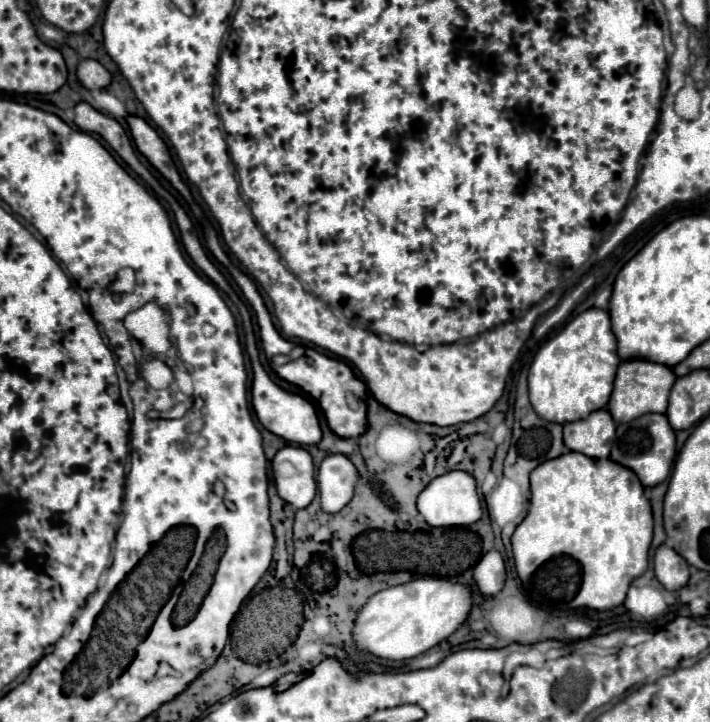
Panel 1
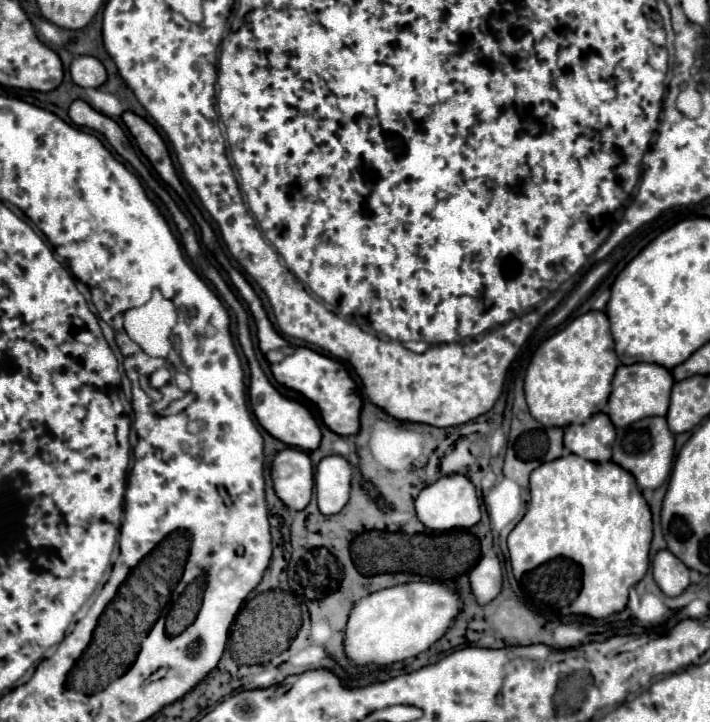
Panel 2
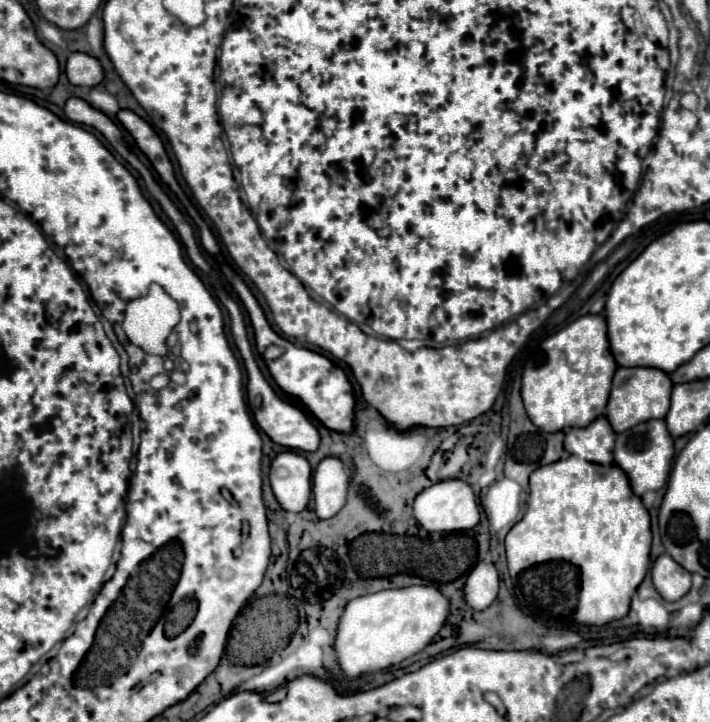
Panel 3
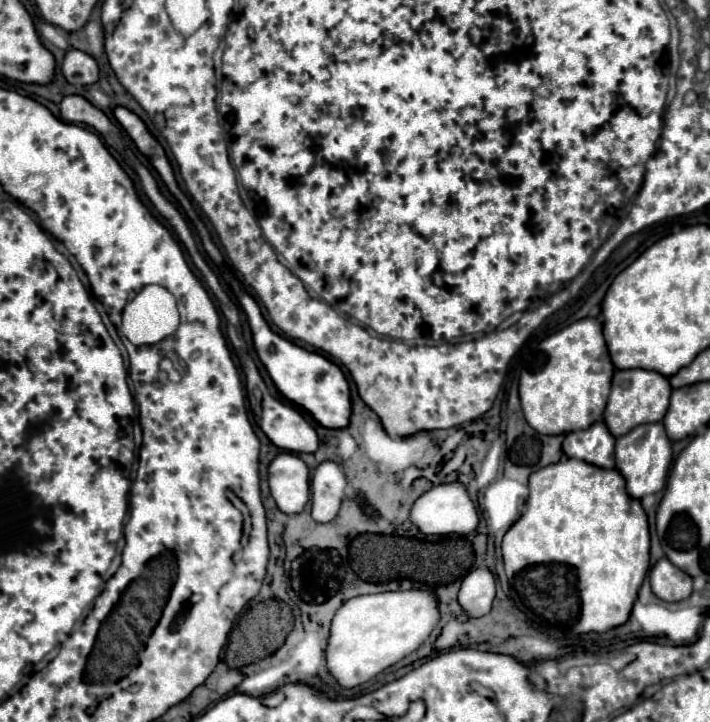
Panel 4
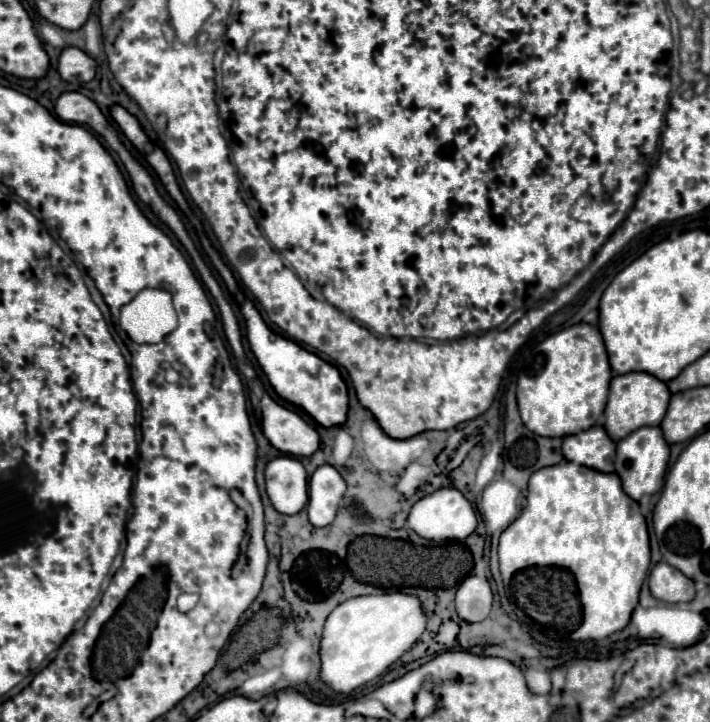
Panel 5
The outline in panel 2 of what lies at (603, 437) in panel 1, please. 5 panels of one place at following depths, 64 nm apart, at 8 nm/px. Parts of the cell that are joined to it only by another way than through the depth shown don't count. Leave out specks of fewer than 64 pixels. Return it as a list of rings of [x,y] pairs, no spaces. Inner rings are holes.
[[[596,414],[584,424],[564,428],[564,446],[586,460],[608,462],[612,458],[612,440],[616,430],[606,414]]]

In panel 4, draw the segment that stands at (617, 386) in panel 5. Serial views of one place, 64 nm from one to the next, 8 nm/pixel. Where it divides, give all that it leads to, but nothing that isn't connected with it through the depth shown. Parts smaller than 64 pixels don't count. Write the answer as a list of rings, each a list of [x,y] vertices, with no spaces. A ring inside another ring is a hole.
[[[616,370],[612,378],[612,392],[608,396],[608,406],[604,412],[604,422],[608,424],[608,430],[612,436],[624,436],[624,432],[630,432],[632,428],[640,424],[660,422],[664,418],[664,412],[670,404],[670,382],[658,372],[652,370]]]

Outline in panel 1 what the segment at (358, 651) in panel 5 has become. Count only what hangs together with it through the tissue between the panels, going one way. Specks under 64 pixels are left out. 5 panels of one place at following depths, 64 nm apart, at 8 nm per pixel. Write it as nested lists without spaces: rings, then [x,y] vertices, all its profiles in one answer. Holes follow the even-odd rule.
[[[418,578],[408,584],[386,588],[358,610],[354,620],[354,646],[360,652],[384,660],[406,660],[424,654],[438,642],[446,640],[468,616],[472,608],[470,588],[452,584],[442,578]]]

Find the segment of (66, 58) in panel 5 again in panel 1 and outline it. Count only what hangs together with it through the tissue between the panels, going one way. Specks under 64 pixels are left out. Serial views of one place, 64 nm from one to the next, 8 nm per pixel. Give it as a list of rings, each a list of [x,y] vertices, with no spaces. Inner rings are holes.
[[[92,58],[78,62],[76,76],[78,76],[78,82],[82,82],[82,86],[88,90],[106,88],[110,84],[108,70],[98,60],[92,60]]]

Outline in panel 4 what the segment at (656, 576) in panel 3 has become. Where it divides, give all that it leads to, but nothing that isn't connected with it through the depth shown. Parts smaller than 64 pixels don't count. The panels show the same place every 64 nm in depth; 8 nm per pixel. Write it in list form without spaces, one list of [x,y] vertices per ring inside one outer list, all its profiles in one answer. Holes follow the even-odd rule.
[[[668,558],[658,560],[650,570],[652,592],[664,602],[680,602],[692,594],[692,578]]]

